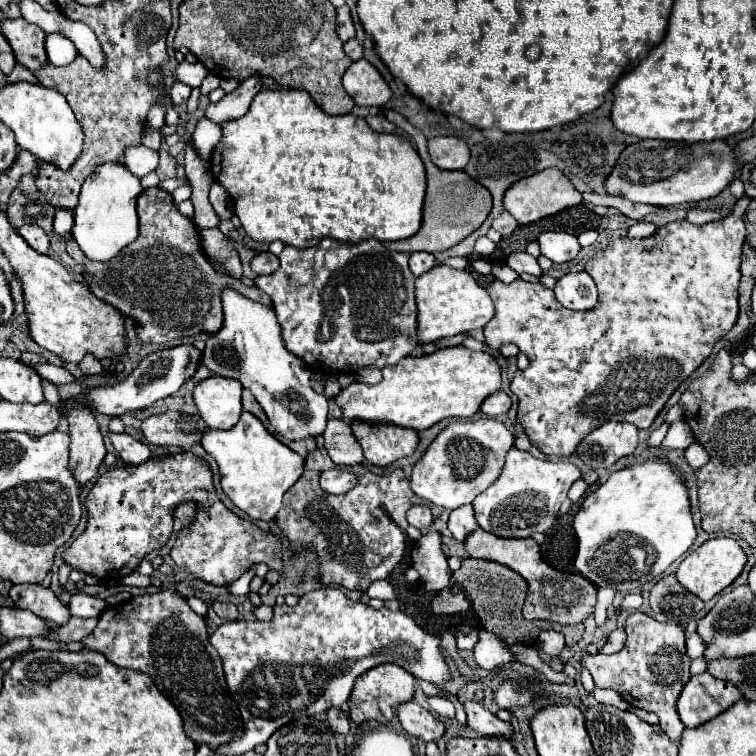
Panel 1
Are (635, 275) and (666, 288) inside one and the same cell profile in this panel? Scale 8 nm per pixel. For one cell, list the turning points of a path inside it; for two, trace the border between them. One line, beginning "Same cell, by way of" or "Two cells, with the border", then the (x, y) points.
Same cell, by way of (651, 287)

